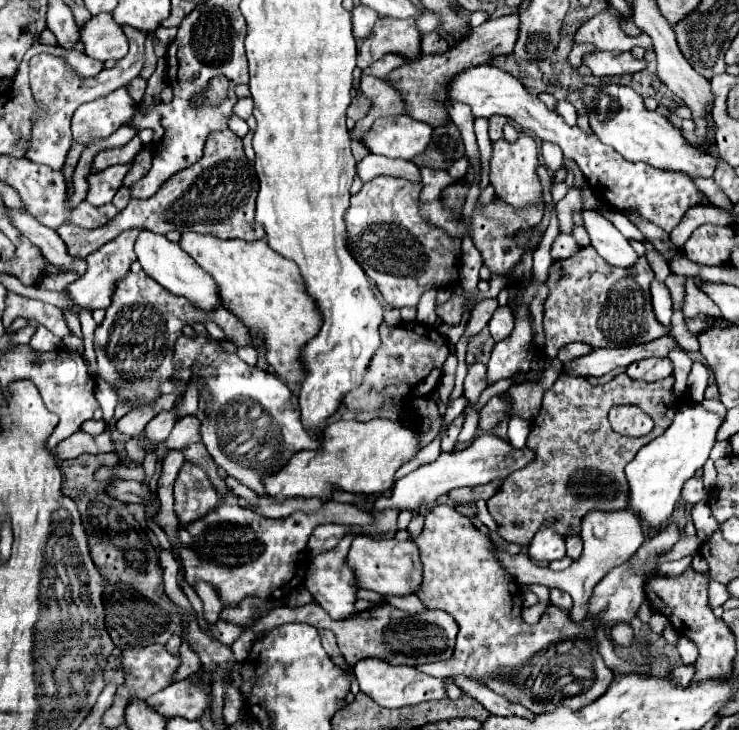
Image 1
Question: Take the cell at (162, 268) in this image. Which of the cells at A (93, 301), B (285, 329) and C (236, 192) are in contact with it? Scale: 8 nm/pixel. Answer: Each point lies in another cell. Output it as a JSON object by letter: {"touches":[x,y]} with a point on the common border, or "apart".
{"A":{"touches":[133,245]},"B":{"touches":[203,270]},"C":{"touches":[153,231]}}

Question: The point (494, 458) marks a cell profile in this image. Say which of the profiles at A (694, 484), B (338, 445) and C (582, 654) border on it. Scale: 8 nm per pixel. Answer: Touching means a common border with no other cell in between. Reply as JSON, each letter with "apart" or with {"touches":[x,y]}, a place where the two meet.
{"A":"apart","B":{"touches":[383,492]},"C":{"touches":[431,505]}}

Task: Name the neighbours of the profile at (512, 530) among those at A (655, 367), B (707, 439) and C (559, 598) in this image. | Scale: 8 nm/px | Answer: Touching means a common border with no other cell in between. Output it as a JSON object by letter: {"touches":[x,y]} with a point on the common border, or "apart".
{"A":{"touches":[646,381]},"B":{"touches":[642,446]},"C":"apart"}

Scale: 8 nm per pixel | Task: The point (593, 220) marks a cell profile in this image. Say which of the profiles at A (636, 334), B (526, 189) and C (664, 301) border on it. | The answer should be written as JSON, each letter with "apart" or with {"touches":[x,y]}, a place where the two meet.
{"A":{"touches":[609,262]},"B":"apart","C":"apart"}

